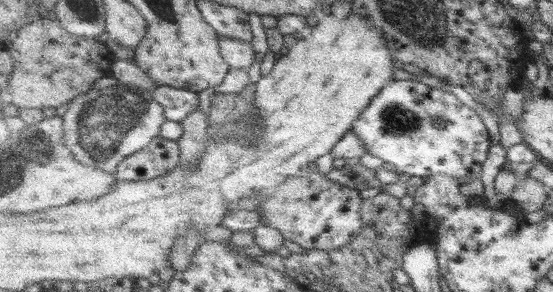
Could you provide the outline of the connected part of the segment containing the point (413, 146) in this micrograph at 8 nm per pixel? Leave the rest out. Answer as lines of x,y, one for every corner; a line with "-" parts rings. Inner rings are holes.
394,80
384,88
384,91
372,101
372,105
368,106
360,120
355,123
353,131
362,138
370,154
395,165
399,173
407,172
411,176
421,176
424,179
437,174
455,176
457,179
472,174
478,175
484,168
484,162
488,160
488,151
494,146
488,126
484,124
484,120
476,110
466,106
452,92
446,92
442,88
432,88
424,82
414,80
-
434,116
441,117
443,127
434,126

